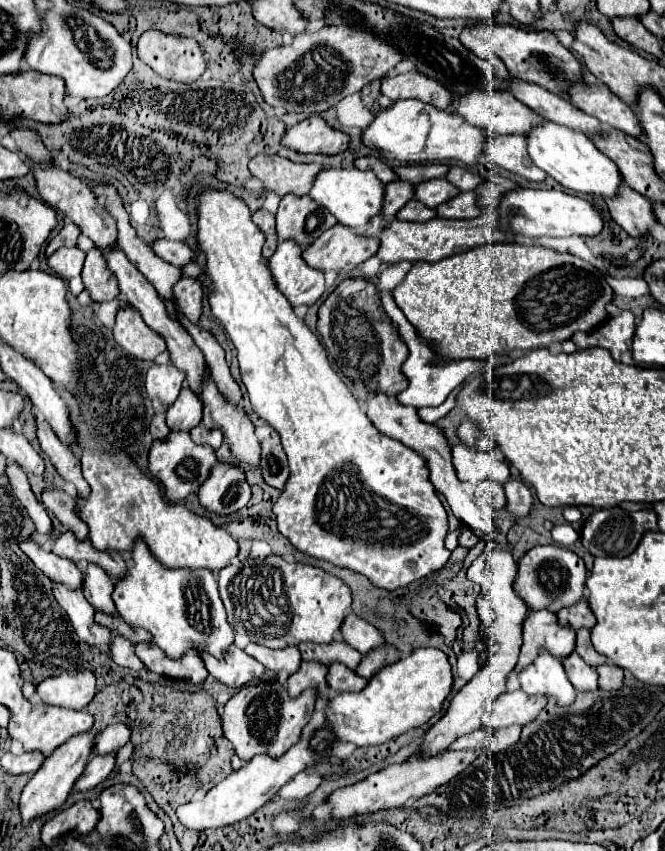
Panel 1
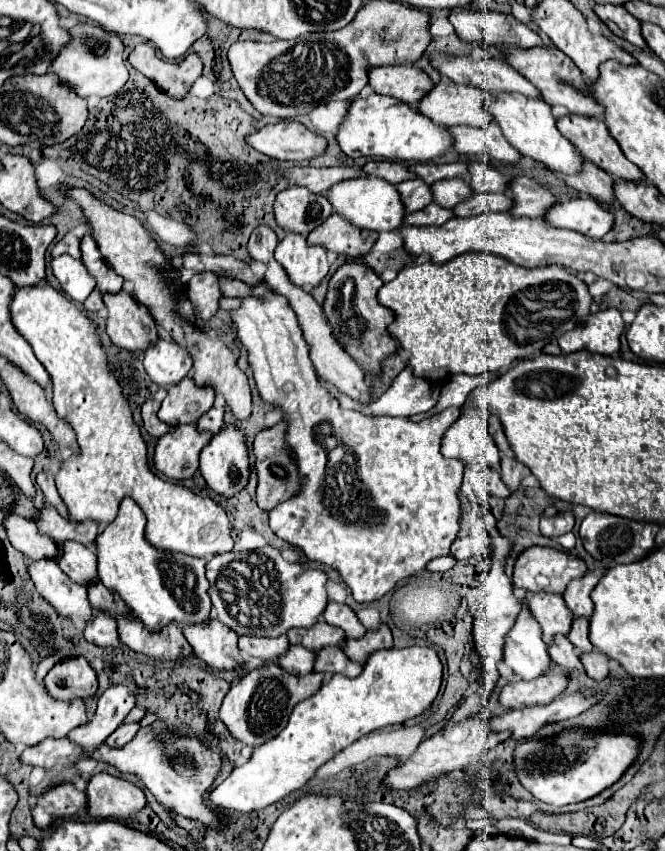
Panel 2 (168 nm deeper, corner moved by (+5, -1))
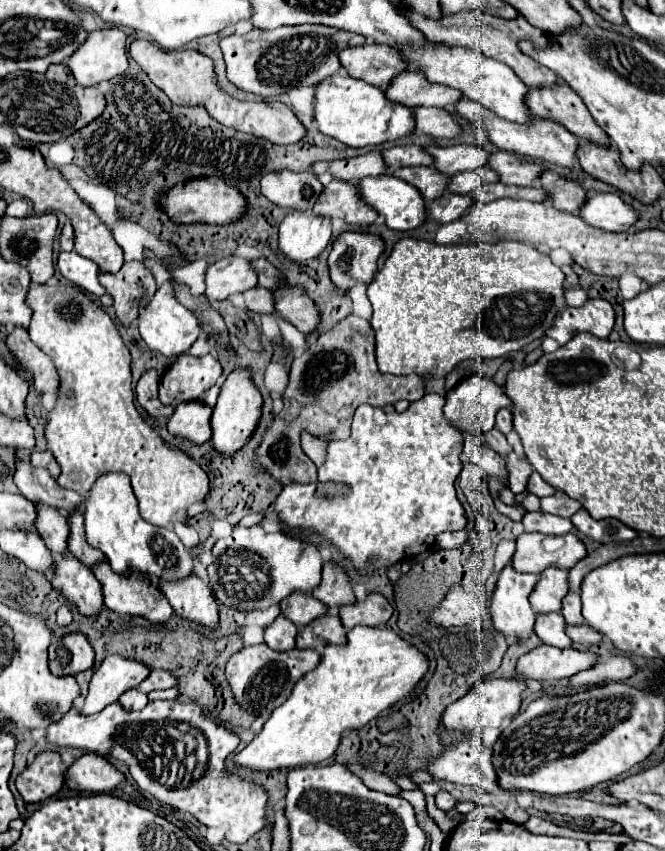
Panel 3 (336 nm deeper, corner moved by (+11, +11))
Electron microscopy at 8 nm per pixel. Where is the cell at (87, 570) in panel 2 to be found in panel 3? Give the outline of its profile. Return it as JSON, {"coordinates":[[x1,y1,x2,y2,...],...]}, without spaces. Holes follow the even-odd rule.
{"coordinates":[[38,506,36,530,54,556,64,556,68,552,70,526,68,526,68,518,64,514,60,514,58,510,48,508,48,506]]}

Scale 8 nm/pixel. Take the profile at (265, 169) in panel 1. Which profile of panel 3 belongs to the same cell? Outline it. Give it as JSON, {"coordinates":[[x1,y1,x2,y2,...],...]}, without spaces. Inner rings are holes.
{"coordinates":[[368,152,364,156,356,156,356,158,348,158,348,160,316,162,310,166,310,172,314,172,316,176,326,172,336,180,356,182,364,176,378,176,378,174,386,172,386,168,384,168,384,160,378,152]]}

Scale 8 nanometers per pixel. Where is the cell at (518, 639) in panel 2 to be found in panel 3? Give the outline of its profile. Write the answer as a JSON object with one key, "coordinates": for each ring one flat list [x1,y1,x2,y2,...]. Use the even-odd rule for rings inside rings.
{"coordinates":[[506,566,496,582,496,590,492,594,492,606,490,606,490,614,492,614,492,622,494,628,506,636,506,638,514,638,514,642,522,644,528,642,534,636,534,622,536,622,536,612,530,608,528,596,534,588,534,584,538,582,538,576,534,574,520,574,516,572,512,566]]}

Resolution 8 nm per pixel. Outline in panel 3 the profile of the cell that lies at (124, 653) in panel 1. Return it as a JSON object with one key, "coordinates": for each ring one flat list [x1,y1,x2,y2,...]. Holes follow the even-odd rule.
{"coordinates":[[64,554,56,560,56,570,50,578,52,586,76,606,76,610,88,618,96,618,102,612,102,586,96,576,80,564,72,554]]}

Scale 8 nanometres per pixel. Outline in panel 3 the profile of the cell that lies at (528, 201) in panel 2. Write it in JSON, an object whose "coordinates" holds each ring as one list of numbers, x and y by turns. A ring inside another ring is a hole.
{"coordinates":[[550,170,540,174,540,178,536,180,536,186,544,188,548,194,544,204,550,204,558,210,572,212,572,214,576,214,576,210,580,208,580,204,586,198,586,192,576,182,570,182]]}

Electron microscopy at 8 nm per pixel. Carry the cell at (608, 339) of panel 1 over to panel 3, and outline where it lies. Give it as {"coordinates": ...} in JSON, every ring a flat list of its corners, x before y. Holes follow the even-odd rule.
{"coordinates":[[590,298,580,308,566,308,554,320,554,326,546,332,546,336,554,338,560,346,564,346,574,334,590,332,598,338,608,338,614,326,614,308,610,302,602,298]]}

